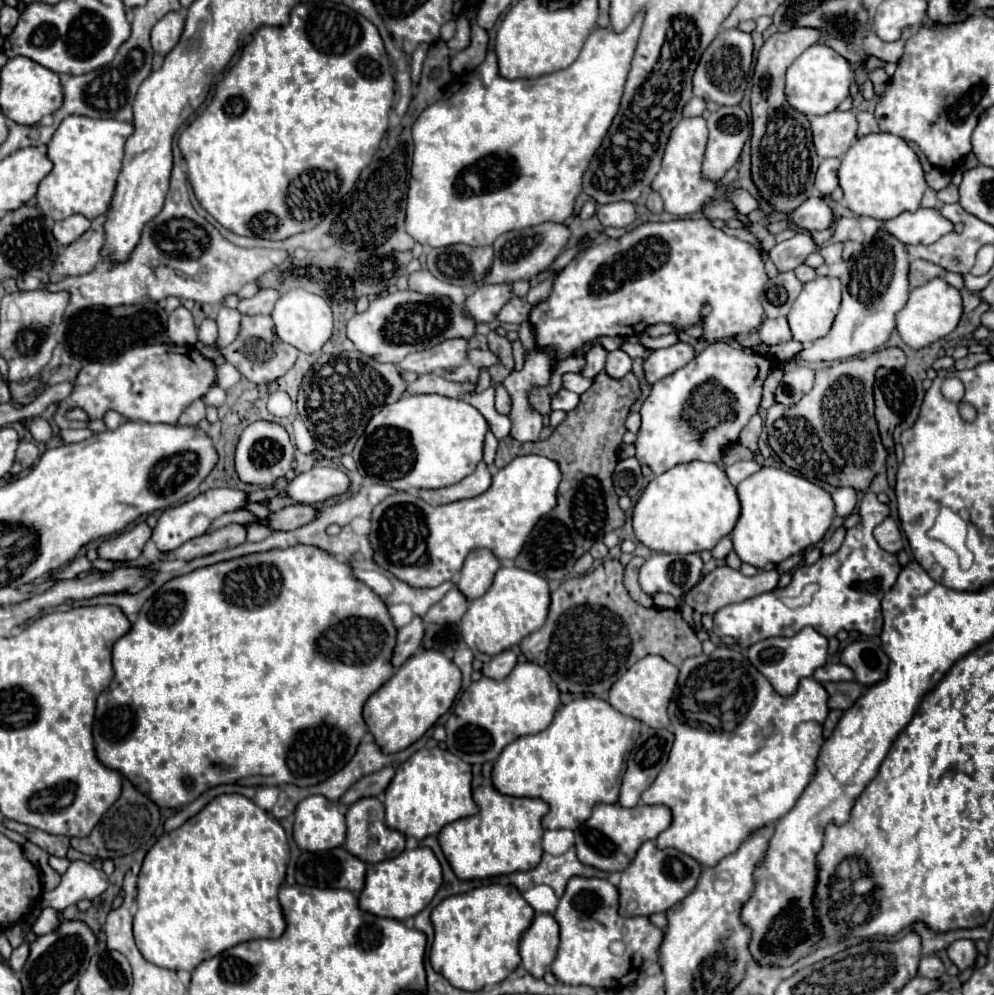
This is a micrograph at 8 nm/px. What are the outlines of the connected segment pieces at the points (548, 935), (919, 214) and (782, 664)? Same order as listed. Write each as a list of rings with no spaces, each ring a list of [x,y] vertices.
[[[537,913],[531,927],[521,939],[521,959],[527,973],[541,979],[549,965],[555,961],[559,947],[559,925],[553,915]]]
[[[919,207],[917,211],[903,211],[903,215],[889,219],[885,223],[885,231],[895,235],[905,245],[923,243],[931,245],[943,235],[953,231],[953,223],[939,215],[939,207],[925,209]]]
[[[805,627],[793,637],[769,637],[769,639],[763,639],[763,641],[751,645],[747,657],[749,657],[751,665],[769,679],[769,683],[775,687],[775,691],[779,695],[789,697],[795,693],[795,689],[803,677],[811,677],[817,667],[825,665],[827,639],[823,635],[819,635],[813,627]]]

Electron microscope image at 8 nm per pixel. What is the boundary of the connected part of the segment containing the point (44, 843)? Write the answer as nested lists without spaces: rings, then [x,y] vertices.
[[[1,819],[1,823],[7,827],[7,829],[13,829],[21,835],[29,835],[27,839],[33,841],[35,845],[39,845],[41,849],[45,849],[49,855],[57,855],[57,857],[65,857],[67,851],[69,851],[69,837],[65,835],[51,835],[51,833],[45,833],[45,831],[39,831],[39,829],[33,829],[33,827],[27,827],[23,823],[15,823],[13,819]]]

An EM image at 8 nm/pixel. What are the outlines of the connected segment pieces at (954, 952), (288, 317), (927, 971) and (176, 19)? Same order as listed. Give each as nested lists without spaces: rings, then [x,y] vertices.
[[[971,939],[953,941],[947,947],[947,953],[949,953],[949,959],[959,967],[959,971],[965,971],[967,967],[973,967],[975,957],[977,957],[977,949],[975,949],[975,943]]]
[[[301,287],[291,289],[285,295],[281,295],[275,303],[275,309],[273,309],[271,317],[275,321],[279,339],[297,347],[303,353],[321,351],[321,347],[329,341],[329,337],[333,333],[333,313],[331,313],[331,307],[327,305],[327,301],[319,295],[315,295],[315,293],[309,293],[309,291],[301,289]]]
[[[925,955],[919,963],[919,975],[929,979],[939,979],[945,973],[945,967],[937,955]]]
[[[173,11],[173,13],[167,13],[163,19],[159,19],[159,23],[155,23],[151,33],[153,51],[167,55],[179,41],[179,35],[183,33],[183,23],[185,23],[183,11]]]

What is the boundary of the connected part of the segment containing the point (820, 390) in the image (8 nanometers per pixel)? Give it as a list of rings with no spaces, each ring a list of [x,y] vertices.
[[[889,347],[883,351],[877,351],[869,357],[853,357],[847,361],[839,361],[831,367],[825,367],[815,373],[815,385],[813,389],[803,395],[803,399],[797,405],[785,407],[775,403],[767,411],[765,427],[769,433],[769,445],[771,449],[781,457],[781,461],[795,469],[799,475],[811,479],[811,481],[825,481],[833,487],[853,487],[855,491],[867,491],[869,483],[877,475],[879,467],[885,465],[887,451],[879,439],[875,415],[873,415],[873,381],[875,371],[879,367],[885,369],[899,369],[905,365],[905,353],[901,349]]]

